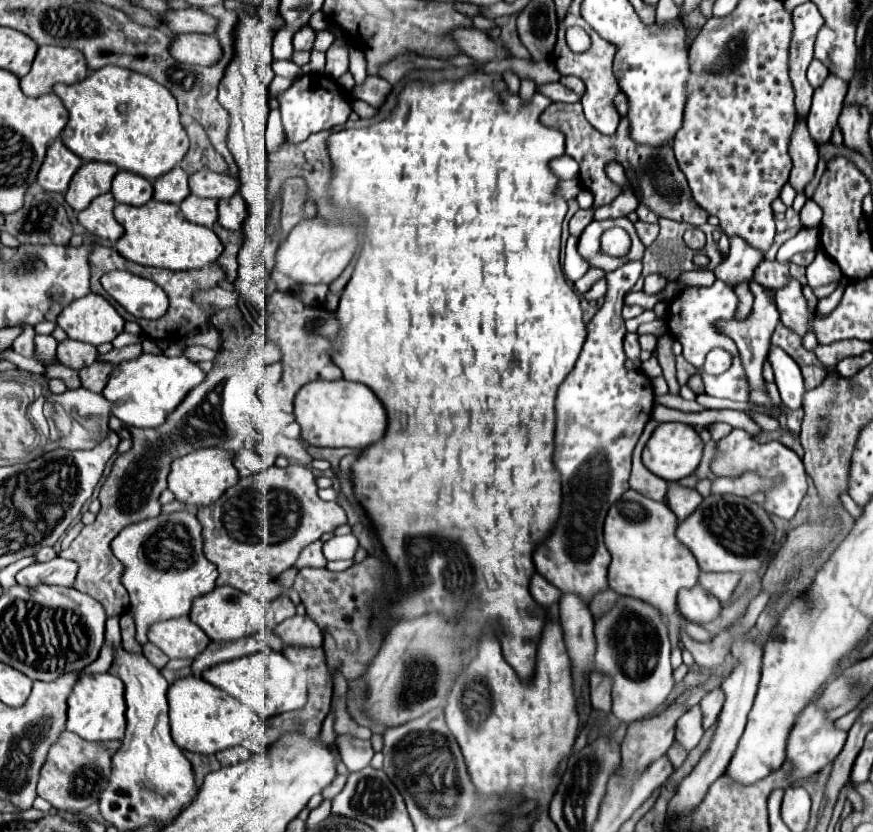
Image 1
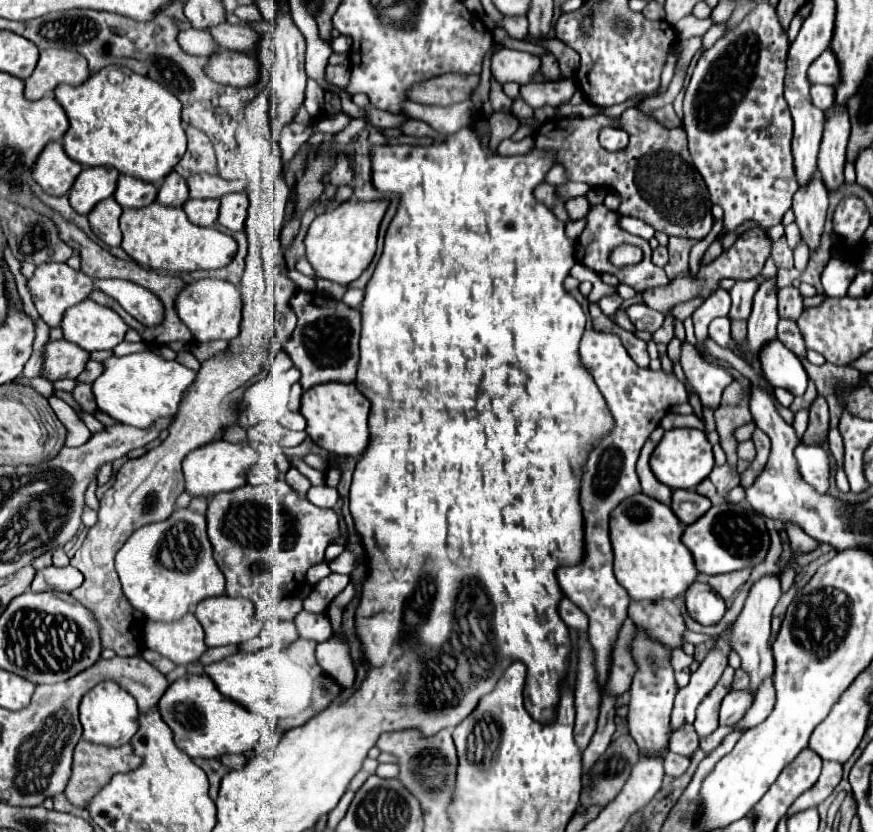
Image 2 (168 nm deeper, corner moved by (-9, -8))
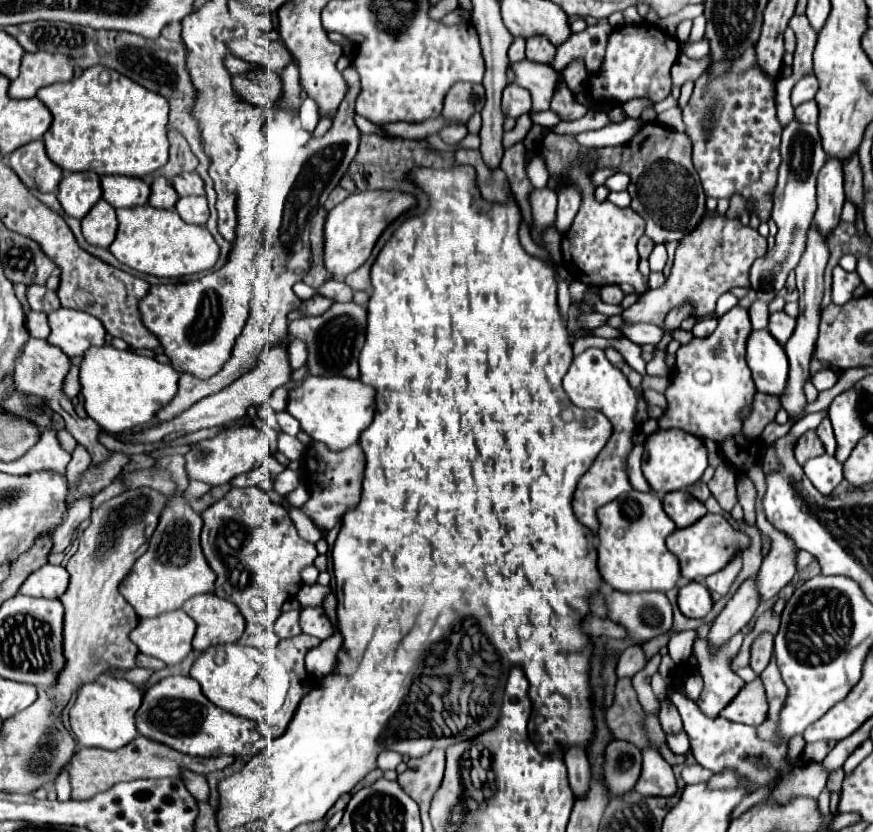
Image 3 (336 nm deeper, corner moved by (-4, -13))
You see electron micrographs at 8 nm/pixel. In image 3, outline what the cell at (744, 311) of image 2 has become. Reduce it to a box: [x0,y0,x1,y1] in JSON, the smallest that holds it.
[659,304,761,472]

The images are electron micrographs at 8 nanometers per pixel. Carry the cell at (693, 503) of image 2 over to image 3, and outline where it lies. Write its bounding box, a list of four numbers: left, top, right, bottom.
[663,490,707,528]

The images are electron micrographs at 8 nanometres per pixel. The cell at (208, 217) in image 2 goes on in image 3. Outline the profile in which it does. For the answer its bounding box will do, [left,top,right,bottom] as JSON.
[177,196,209,224]

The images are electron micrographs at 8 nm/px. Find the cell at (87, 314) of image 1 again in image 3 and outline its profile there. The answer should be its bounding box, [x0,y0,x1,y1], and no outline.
[47,308,107,356]

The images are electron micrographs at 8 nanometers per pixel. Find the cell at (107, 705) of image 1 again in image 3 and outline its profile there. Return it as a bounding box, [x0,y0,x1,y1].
[69,674,143,750]

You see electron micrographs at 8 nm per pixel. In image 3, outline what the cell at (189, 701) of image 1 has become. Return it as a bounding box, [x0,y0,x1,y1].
[137,676,267,756]

